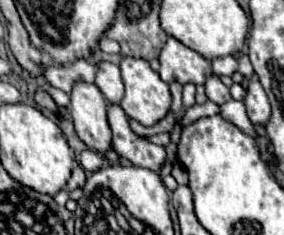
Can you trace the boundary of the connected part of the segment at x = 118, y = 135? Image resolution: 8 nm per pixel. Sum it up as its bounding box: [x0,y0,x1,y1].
[107,105,165,173]

